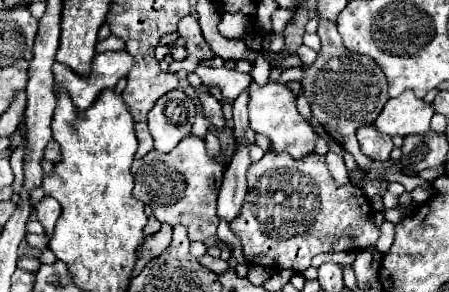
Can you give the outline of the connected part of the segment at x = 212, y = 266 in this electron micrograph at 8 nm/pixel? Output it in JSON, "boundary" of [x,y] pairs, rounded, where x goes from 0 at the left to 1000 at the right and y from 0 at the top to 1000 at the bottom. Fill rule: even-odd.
{"boundary":[[[465,870],[448,877],[448,884],[443,884],[443,904],[452,904],[461,925],[470,925],[470,932],[479,932],[479,938],[501,932],[501,925],[510,918],[506,897],[497,897],[492,884],[474,884],[474,877],[465,877]]]}

